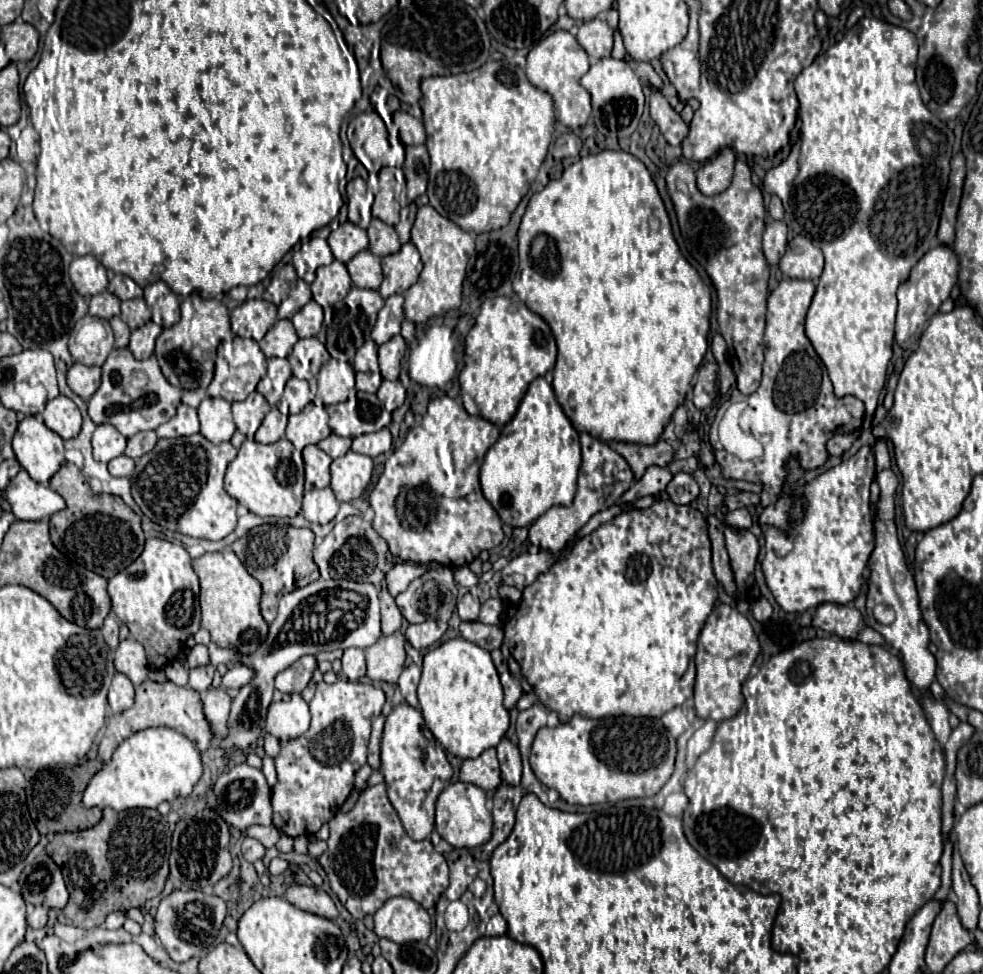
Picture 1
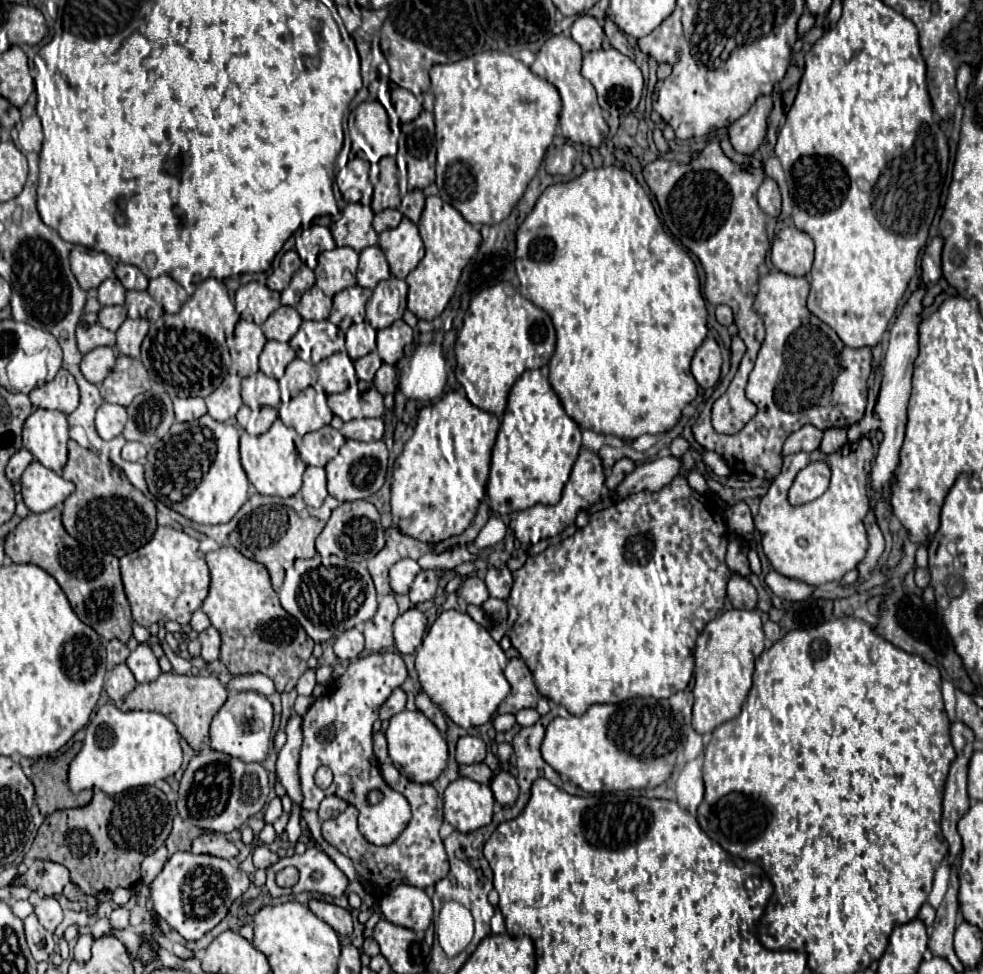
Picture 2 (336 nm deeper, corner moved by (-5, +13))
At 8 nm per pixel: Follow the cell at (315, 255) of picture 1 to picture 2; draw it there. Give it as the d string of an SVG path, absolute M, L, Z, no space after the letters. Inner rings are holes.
M312 224L300 235L296 237L295 250L302 262L312 270L317 266L321 249L332 250L336 248L336 243L328 227Z

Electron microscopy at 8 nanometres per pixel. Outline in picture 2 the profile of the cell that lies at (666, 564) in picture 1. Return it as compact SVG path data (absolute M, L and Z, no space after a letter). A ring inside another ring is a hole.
M678 475L674 477L666 487L662 487L656 493L650 491L640 491L636 495L630 495L618 503L614 503L610 509L598 511L596 515L590 517L588 525L582 529L576 529L572 537L564 537L558 543L550 545L546 551L542 551L536 557L528 557L528 561L512 573L513 585L510 597L507 600L508 611L508 637L512 641L512 647L520 653L520 657L526 661L528 669L532 671L534 683L538 691L546 697L552 699L558 705L564 705L568 713L572 715L582 715L588 707L596 703L618 704L620 701L632 699L632 697L654 697L654 699L664 699L674 693L672 679L680 667L682 657L690 657L694 643L704 629L708 621L712 621L724 605L726 599L726 583L730 577L730 569L724 561L726 555L726 529L724 525L716 525L714 520L719 520L719 516L710 515L708 507L700 501L700 495L688 485L686 477Z

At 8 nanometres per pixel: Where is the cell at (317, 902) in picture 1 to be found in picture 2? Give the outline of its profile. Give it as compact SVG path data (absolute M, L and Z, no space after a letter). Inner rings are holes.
M310 899L308 907L314 915L318 915L322 921L326 921L336 933L352 935L352 915L348 909L338 907L334 903L320 901L320 899Z

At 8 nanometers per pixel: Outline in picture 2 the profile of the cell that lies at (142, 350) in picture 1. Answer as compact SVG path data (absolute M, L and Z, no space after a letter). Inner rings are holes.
M126 319L116 331L116 347L120 353L140 357L140 345L148 333L148 319Z

